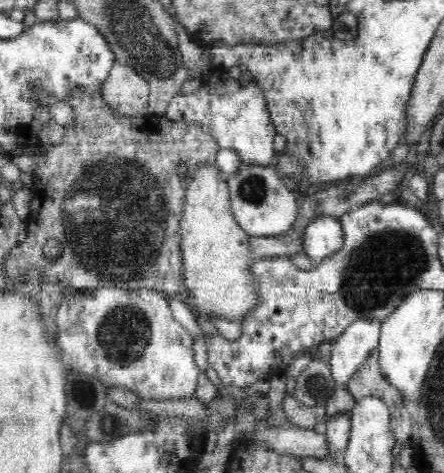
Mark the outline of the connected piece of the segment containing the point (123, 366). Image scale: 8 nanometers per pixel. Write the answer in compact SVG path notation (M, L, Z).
M105 287L94 289L92 292L77 290L62 296L62 301L56 313L56 324L59 330L59 346L61 347L61 360L65 363L65 368L73 370L73 372L79 372L81 374L87 374L96 378L100 383L107 386L122 386L131 392L134 392L138 398L189 398L190 395L195 392L197 386L197 376L199 376L200 370L195 365L193 359L193 344L194 338L185 326L179 324L177 320L173 318L167 296L162 292L153 289L120 289L117 287Z

